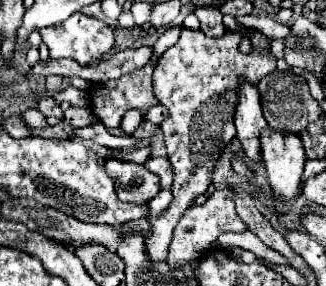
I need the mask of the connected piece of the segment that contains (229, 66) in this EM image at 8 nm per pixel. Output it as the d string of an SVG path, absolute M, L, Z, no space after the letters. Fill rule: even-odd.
M183 28L179 40L167 48L159 60L159 64L155 66L153 72L153 90L155 96L159 98L159 102L169 110L169 116L163 120L161 130L165 136L165 144L167 144L167 158L173 166L173 202L169 204L169 208L151 218L151 230L143 234L143 242L145 242L145 254L151 262L163 262L167 258L167 250L173 238L173 228L177 226L179 218L183 216L183 212L195 202L197 196L205 194L209 184L211 184L211 174L213 174L213 166L215 160L219 158L219 154L223 152L223 148L235 138L235 124L233 124L233 116L235 116L235 104L237 104L237 84L241 78L251 80L253 84L257 84L257 80L261 80L267 72L275 70L275 56L269 52L269 44L267 44L267 36L259 34L259 32L249 32L251 42L255 46L255 52L251 54L241 54L239 52L239 42L241 42L241 34L239 32L225 32L219 38L209 38L205 36L201 30L189 30Z

